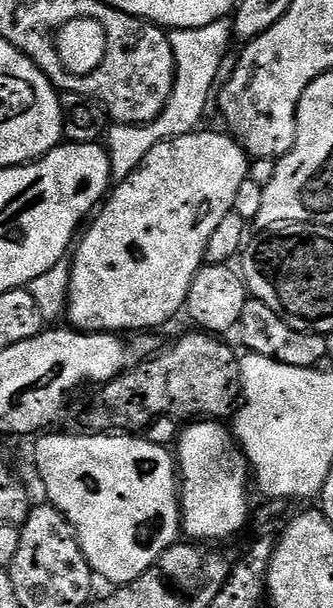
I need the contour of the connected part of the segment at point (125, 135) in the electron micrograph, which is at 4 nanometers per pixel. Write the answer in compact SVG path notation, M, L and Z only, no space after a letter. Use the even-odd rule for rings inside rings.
M224 19L199 28L180 28L171 31L169 38L178 69L174 89L164 110L151 124L114 124L104 137L104 147L110 153L110 165L119 181L127 180L138 169L152 146L160 146L160 142L193 132L201 125L198 123L201 122L206 107L209 104L211 107L214 83L217 82L218 75L222 72L222 63L230 52L232 24L229 19Z

